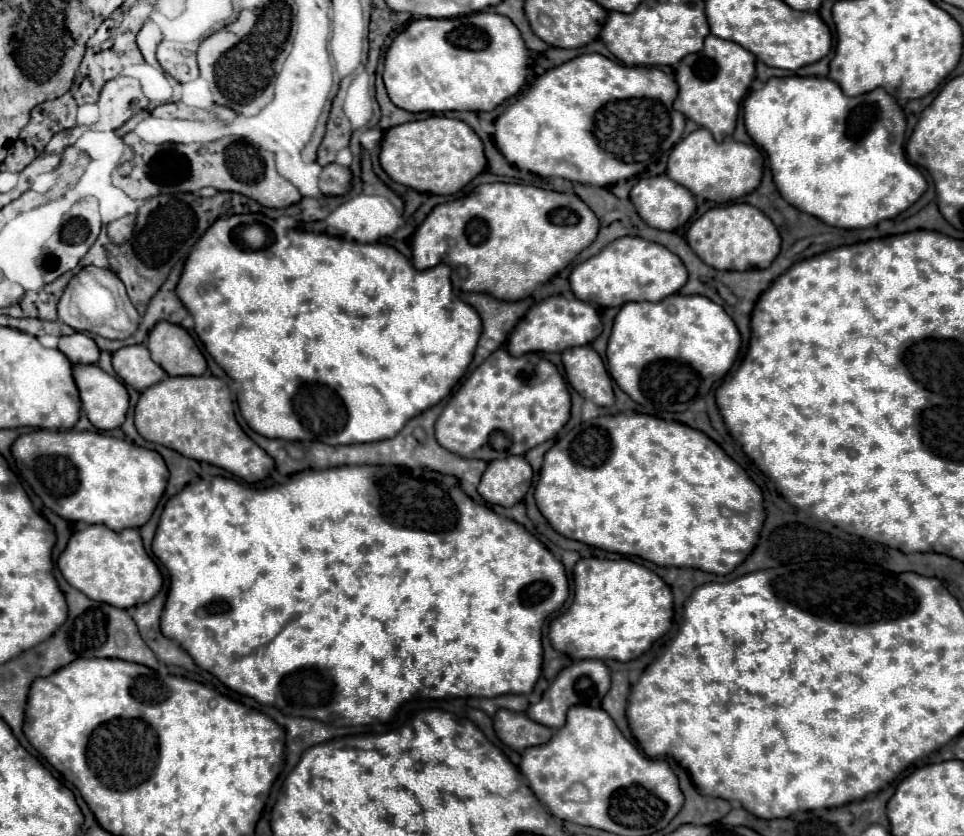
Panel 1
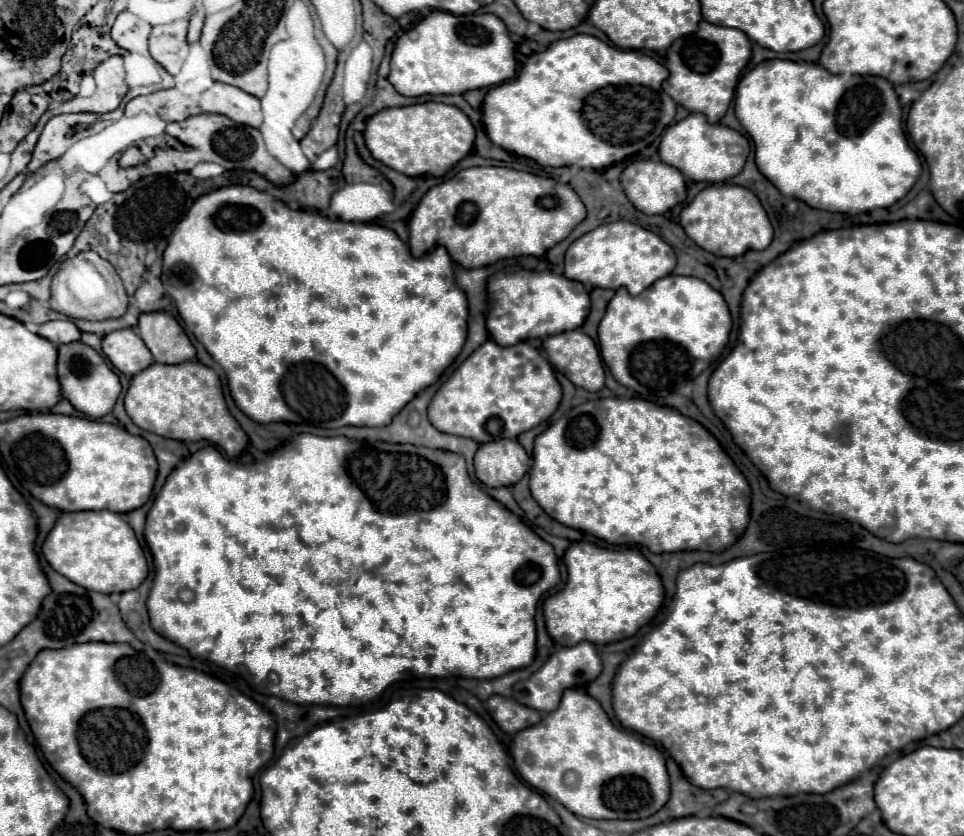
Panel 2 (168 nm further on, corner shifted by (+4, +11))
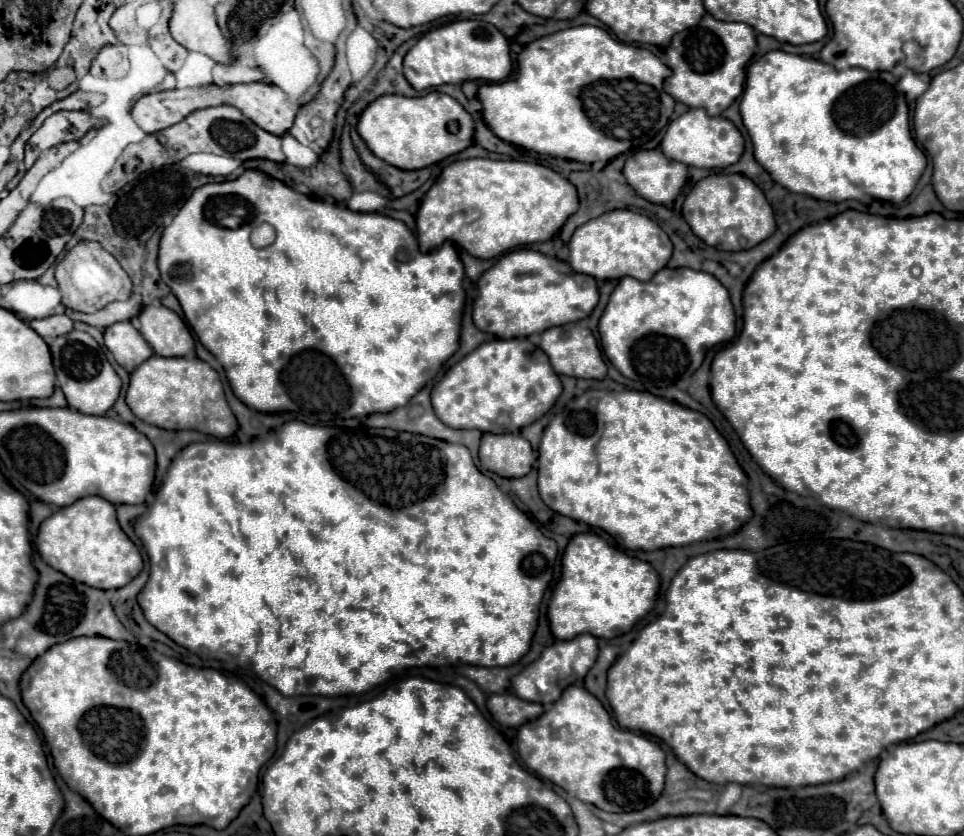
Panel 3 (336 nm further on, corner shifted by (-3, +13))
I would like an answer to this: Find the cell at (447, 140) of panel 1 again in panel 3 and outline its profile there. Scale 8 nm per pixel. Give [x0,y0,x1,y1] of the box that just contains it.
[358,92,474,170]

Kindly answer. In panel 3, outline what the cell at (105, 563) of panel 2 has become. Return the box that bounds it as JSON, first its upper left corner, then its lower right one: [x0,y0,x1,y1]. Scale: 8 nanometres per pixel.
[36,496,144,590]

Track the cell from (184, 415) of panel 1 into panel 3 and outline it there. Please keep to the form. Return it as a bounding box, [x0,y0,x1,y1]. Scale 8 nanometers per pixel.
[126,356,238,440]

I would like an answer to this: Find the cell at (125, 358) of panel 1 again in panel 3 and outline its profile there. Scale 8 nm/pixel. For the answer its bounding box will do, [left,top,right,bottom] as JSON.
[104,322,154,372]

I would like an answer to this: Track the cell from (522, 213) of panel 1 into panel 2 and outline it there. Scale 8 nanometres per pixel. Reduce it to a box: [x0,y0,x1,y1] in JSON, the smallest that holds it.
[409,166,585,268]

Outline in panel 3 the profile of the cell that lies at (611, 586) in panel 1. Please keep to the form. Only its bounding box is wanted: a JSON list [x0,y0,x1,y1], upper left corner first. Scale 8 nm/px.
[548,534,658,640]

